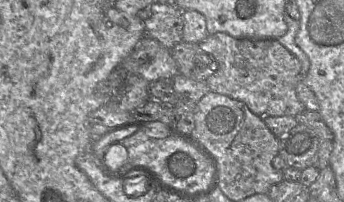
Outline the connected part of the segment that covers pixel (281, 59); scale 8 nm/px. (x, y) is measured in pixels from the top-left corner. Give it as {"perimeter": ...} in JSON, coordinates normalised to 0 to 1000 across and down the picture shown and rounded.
{"perimeter":[[[634,158],[605,173],[578,228],[596,262],[587,287],[631,312],[631,347],[599,391],[613,455],[709,505],[759,584],[858,579],[890,540],[860,455],[875,401],[875,307],[805,193],[683,188]]]}

